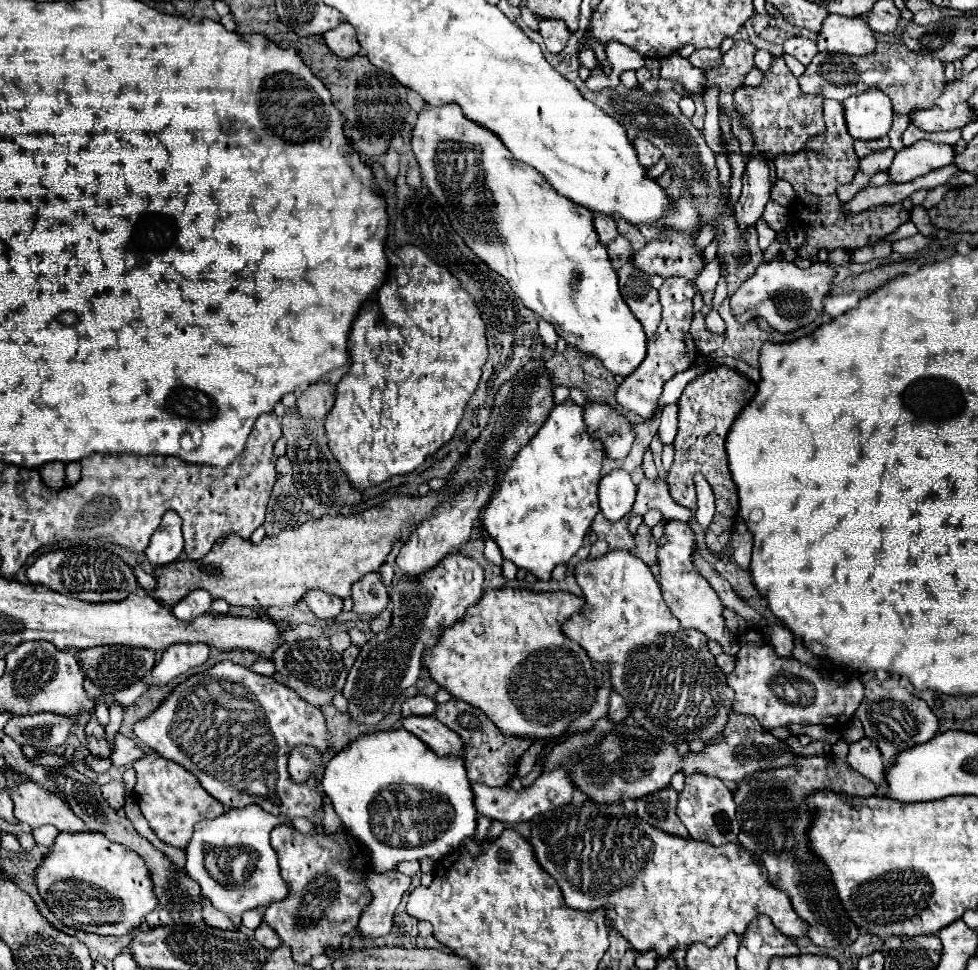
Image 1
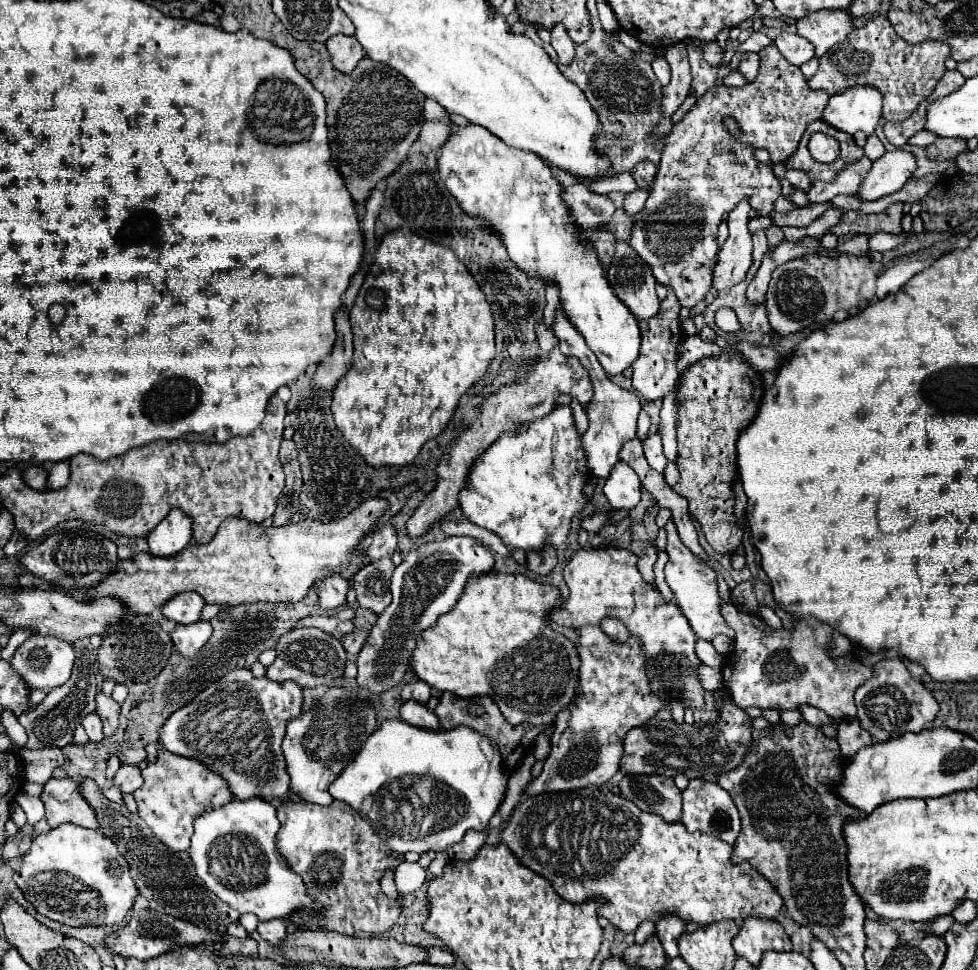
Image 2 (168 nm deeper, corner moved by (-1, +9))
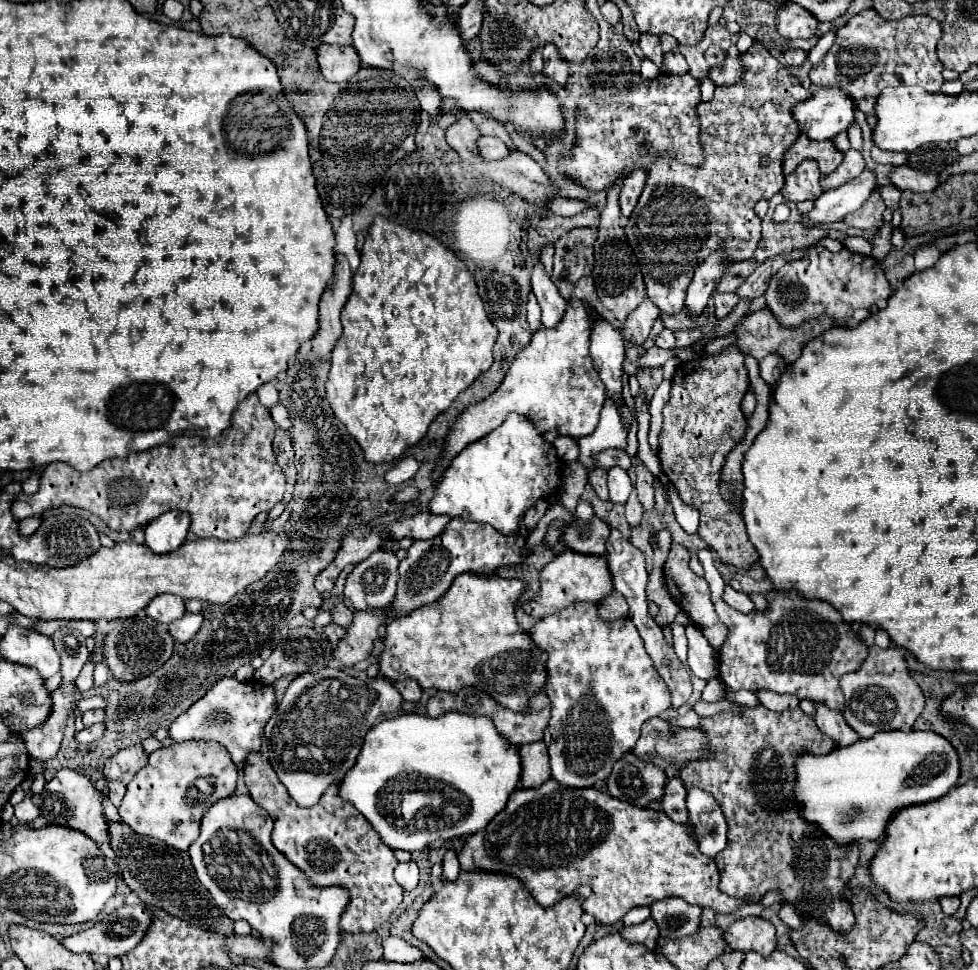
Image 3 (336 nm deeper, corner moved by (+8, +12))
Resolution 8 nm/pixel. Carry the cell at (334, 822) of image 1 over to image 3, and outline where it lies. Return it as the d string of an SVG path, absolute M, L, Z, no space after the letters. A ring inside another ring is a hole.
M322 669L318 673L304 673L298 675L290 687L286 689L284 699L278 703L276 715L270 717L266 725L266 741L268 741L268 757L270 765L274 767L278 779L288 789L290 797L300 807L316 805L322 793L334 783L344 777L344 773L354 765L360 749L362 749L362 735L374 725L378 715L396 713L402 707L402 695L392 687L388 679L374 679L368 683L360 683L360 679L348 677L342 669Z

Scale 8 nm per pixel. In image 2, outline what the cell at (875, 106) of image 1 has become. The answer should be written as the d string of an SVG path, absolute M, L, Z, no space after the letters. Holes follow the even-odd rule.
M847 88L841 94L833 94L823 110L821 120L841 132L873 134L879 122L879 108L883 96L875 88Z

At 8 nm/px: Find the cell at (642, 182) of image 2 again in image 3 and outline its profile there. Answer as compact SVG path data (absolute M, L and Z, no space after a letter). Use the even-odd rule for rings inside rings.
M634 169L634 173L626 175L622 191L620 191L622 215L628 217L632 213L632 209L638 203L638 197L640 197L642 189L644 189L644 183L646 183L646 171L642 171L642 169Z

